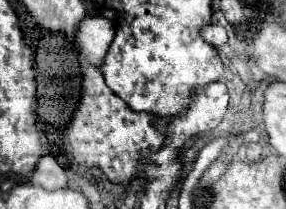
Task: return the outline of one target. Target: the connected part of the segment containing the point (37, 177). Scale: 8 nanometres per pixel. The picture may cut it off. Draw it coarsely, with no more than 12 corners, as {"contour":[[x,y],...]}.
{"contour":[[53,155],[41,157],[31,183],[45,189],[67,187],[69,179]]}

